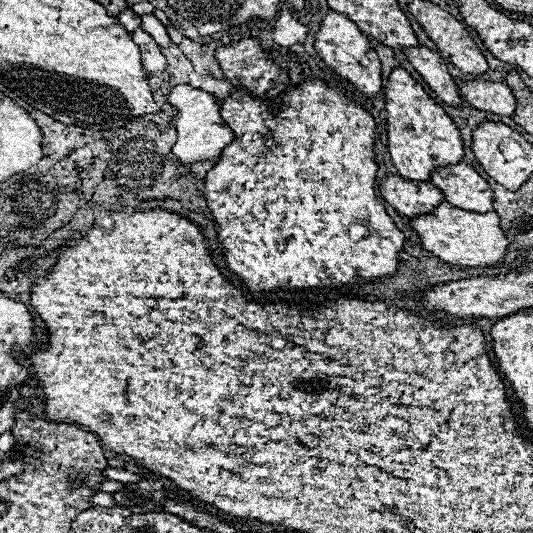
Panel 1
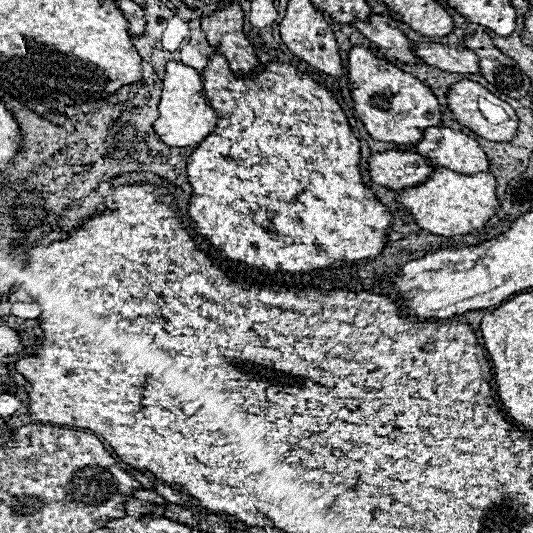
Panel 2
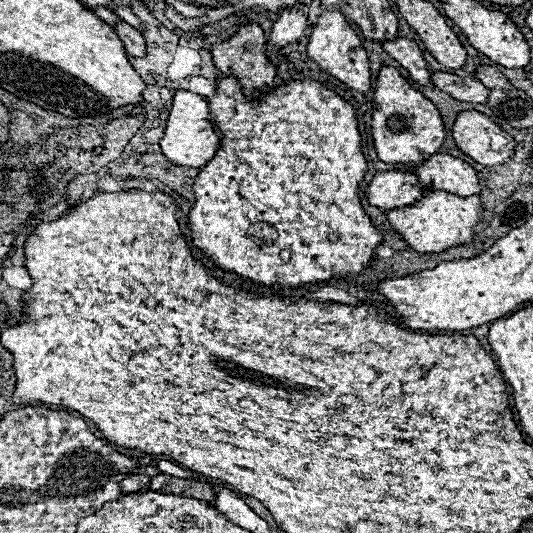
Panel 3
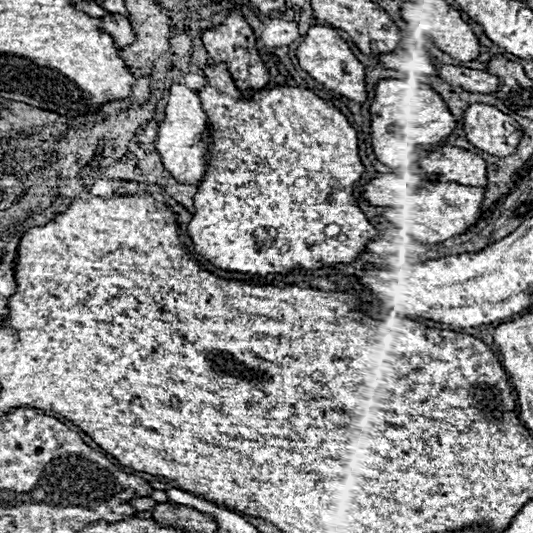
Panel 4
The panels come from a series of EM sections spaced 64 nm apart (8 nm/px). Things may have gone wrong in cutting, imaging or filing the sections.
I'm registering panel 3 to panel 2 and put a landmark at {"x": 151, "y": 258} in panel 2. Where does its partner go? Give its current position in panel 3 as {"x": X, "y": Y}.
{"x": 156, "y": 264}

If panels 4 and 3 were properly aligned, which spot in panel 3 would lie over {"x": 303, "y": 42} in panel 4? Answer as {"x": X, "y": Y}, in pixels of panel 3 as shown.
{"x": 311, "y": 28}

